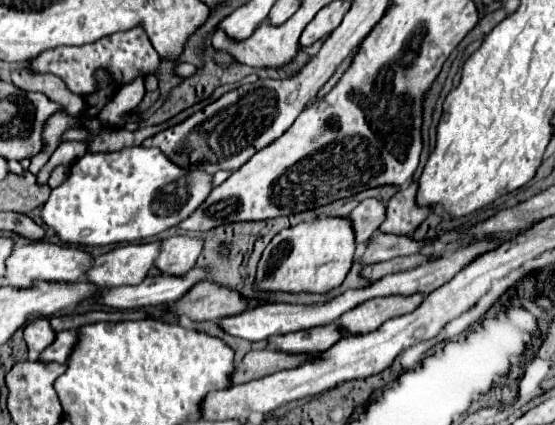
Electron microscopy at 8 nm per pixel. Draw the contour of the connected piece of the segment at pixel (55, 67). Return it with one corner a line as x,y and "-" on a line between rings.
134,27
126,33
112,33
108,37
102,37
100,41
92,43
92,45
82,45
82,47
56,47
52,51
44,51
40,53
32,65
34,71
38,73
54,73
58,77
62,77
62,81
68,85
68,89
76,95
86,95
92,93
96,89
96,81
94,81
94,71
104,67
108,71
112,71
114,79
118,85
132,81
138,75
148,75
154,73
158,69
158,55
154,53
154,47
148,39
148,35
144,33
144,29

